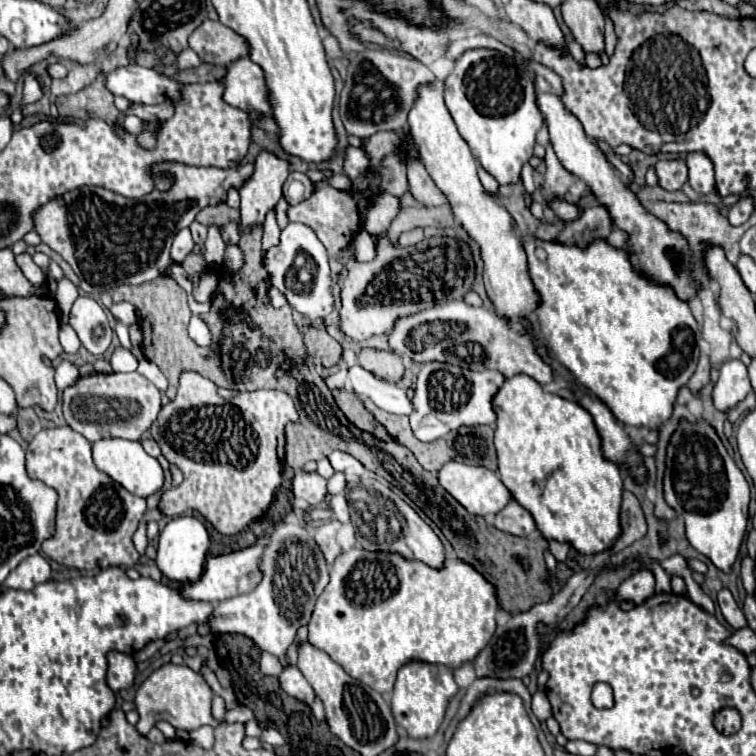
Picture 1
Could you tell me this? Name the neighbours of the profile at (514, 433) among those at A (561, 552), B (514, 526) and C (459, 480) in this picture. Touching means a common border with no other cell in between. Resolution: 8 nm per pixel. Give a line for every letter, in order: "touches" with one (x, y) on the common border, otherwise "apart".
A: touches (560, 541)
B: touches (527, 511)
C: touches (504, 485)

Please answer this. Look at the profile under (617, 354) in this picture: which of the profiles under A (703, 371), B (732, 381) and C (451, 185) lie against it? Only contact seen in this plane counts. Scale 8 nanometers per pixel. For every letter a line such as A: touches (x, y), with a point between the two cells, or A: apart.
A: touches (695, 369)
B: apart
C: touches (529, 277)

